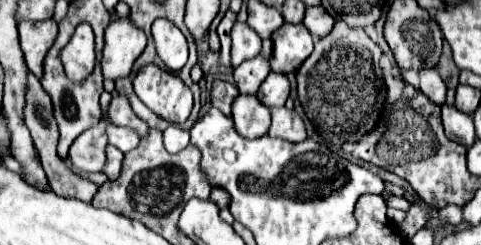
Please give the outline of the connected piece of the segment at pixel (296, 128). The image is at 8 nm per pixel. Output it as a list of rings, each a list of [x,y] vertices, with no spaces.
[[[274,107],[268,135],[286,139],[290,143],[300,143],[306,139],[306,127],[302,117],[296,111],[290,111],[286,107]]]

